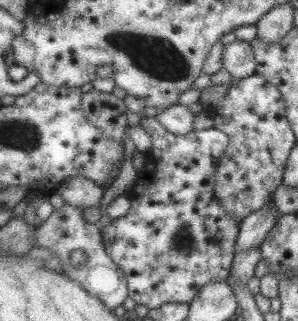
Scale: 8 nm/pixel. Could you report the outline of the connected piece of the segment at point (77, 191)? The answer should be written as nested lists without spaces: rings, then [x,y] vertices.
[[[71,177],[61,181],[54,190],[65,204],[84,209],[98,205],[103,187],[84,177]]]

